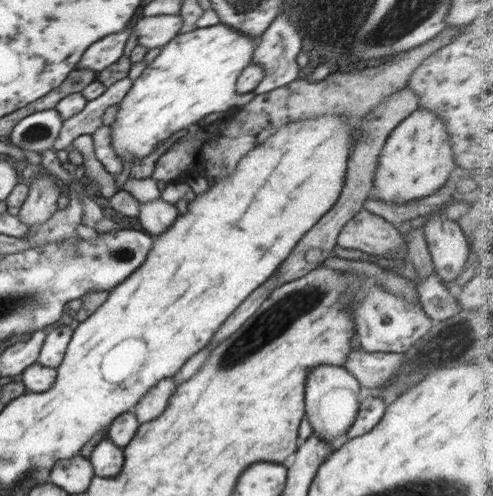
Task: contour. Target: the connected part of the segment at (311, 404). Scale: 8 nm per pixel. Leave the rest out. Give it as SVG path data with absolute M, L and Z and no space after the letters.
M323 365L314 367L305 384L305 416L312 426L314 436L332 444L336 438L348 433L359 411L363 388L358 379L344 367Z

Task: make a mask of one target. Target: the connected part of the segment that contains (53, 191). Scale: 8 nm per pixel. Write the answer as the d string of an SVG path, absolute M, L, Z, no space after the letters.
M38 175L29 187L29 193L22 205L18 217L22 223L38 225L44 223L57 211L57 200L60 198L60 186L54 175Z

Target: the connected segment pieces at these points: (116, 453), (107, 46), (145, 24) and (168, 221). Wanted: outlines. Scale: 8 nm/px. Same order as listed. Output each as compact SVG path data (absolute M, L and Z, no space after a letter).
M104 438L93 449L88 458L92 464L96 479L117 476L125 462L124 450L114 442Z
M122 30L118 34L110 34L106 38L94 42L84 52L82 64L78 64L78 66L86 67L97 73L108 68L124 54L124 46L126 46L126 40L130 35L130 30Z
M162 14L142 18L136 24L134 32L138 36L138 45L161 48L168 44L182 28L182 16L178 14Z
M159 197L151 202L140 203L140 213L137 218L140 220L142 228L155 236L166 231L178 215L178 209L172 203Z

